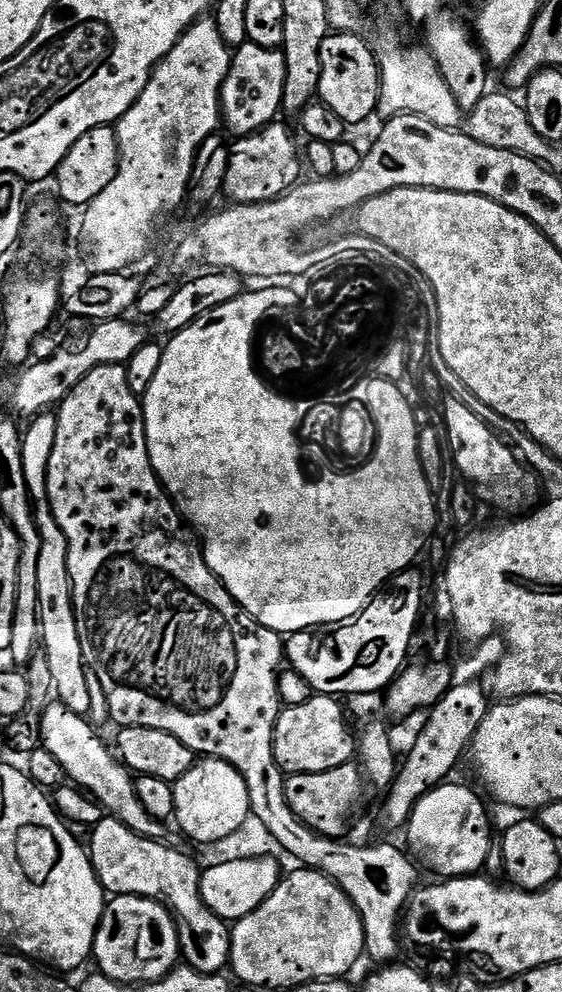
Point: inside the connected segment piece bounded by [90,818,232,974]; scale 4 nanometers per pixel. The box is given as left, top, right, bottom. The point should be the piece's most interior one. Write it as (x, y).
(127, 864)

